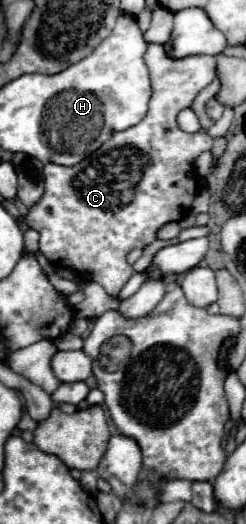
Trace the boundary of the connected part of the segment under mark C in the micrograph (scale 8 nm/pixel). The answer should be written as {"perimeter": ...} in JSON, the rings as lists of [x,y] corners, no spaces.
{"perimeter":[[[148,45],[146,65],[152,79],[152,99],[148,115],[134,127],[114,133],[100,149],[78,165],[64,167],[56,163],[44,165],[44,195],[24,217],[26,225],[38,229],[40,233],[40,253],[58,267],[74,269],[84,279],[100,283],[108,295],[118,295],[134,270],[125,260],[134,247],[146,247],[156,239],[156,231],[170,223],[180,221],[190,209],[198,183],[192,171],[186,171],[194,165],[194,159],[212,147],[210,135],[190,135],[178,129],[176,115],[190,107],[194,97],[208,87],[216,77],[216,59],[210,55],[196,55],[184,59],[172,59],[166,55],[164,45]]]}

